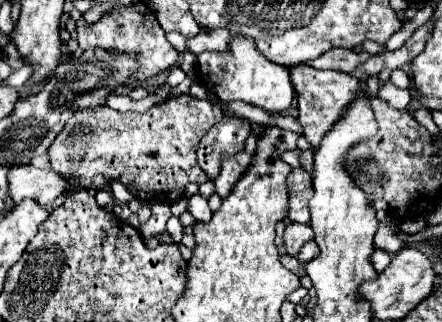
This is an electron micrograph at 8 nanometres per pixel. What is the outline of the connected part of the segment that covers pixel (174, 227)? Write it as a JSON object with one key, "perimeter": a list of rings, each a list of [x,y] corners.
{"perimeter":[[[172,216],[168,220],[166,230],[169,233],[172,242],[178,245],[182,243],[183,229],[184,227],[180,223],[180,220],[178,217]]]}

